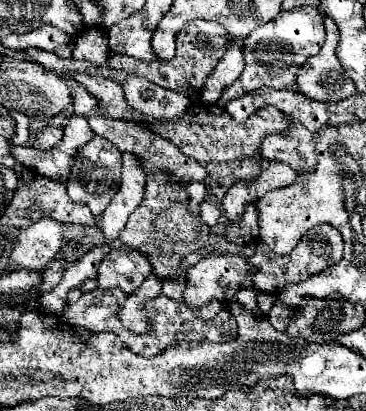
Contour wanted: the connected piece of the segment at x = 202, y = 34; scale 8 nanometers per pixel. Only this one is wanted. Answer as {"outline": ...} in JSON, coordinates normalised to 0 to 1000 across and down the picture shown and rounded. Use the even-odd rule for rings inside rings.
{"outline":[[[522,51],[511,56],[489,80],[484,80],[484,129],[473,139],[473,148],[418,148],[418,153],[385,153],[385,148],[363,148],[352,139],[336,134],[303,134],[298,139],[298,158],[309,158],[309,168],[342,168],[347,178],[363,182],[391,182],[402,187],[413,202],[429,202],[440,212],[473,217],[484,226],[500,231],[533,231],[560,212],[566,187],[582,178],[587,158],[609,144],[609,129],[620,119],[620,109],[637,100],[637,85],[620,80],[620,71],[593,56],[593,51]]]}

